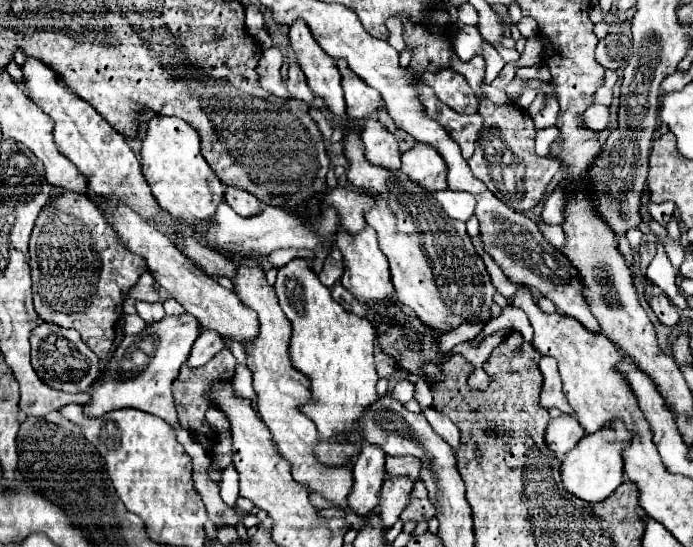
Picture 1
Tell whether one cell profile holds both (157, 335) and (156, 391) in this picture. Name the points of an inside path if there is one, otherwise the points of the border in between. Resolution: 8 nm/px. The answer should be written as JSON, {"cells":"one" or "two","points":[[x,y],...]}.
{"cells":"one","points":[[159,389]]}

